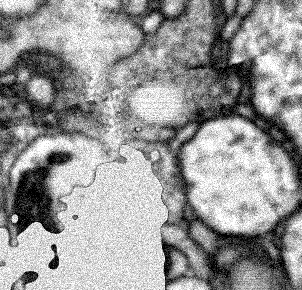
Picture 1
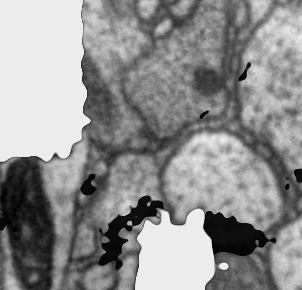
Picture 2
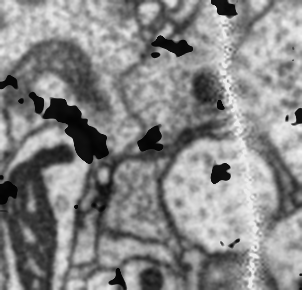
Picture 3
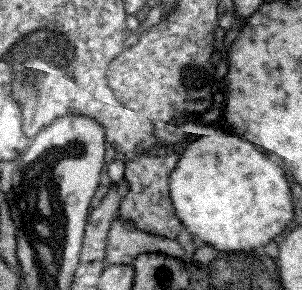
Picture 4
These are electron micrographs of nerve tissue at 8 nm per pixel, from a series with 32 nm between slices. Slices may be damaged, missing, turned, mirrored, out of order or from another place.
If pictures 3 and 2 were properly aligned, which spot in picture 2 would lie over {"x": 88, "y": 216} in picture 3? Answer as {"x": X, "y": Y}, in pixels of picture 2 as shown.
{"x": 87, "y": 209}

